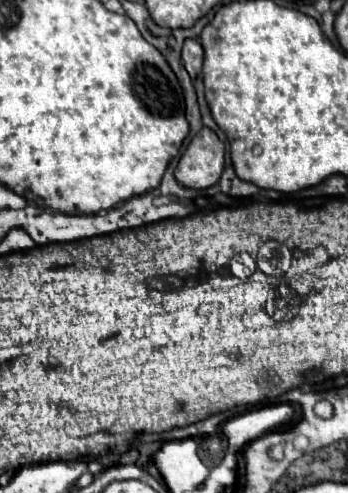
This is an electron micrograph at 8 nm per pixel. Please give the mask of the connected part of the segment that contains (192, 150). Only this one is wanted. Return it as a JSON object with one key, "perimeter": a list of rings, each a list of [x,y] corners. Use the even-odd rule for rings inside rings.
{"perimeter":[[[203,127],[181,155],[175,179],[191,189],[207,189],[219,181],[223,163],[225,143],[209,127]]]}

